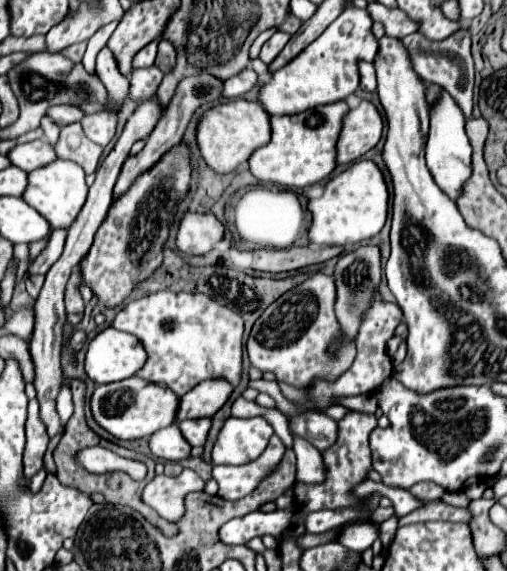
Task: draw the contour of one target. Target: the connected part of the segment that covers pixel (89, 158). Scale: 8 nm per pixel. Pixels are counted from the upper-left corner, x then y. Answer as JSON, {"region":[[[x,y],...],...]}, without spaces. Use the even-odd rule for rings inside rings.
{"region":[[[68,124],[60,130],[60,138],[54,144],[54,152],[58,152],[58,158],[62,160],[72,160],[80,164],[86,174],[96,172],[102,156],[102,148],[82,134],[80,124]]]}

